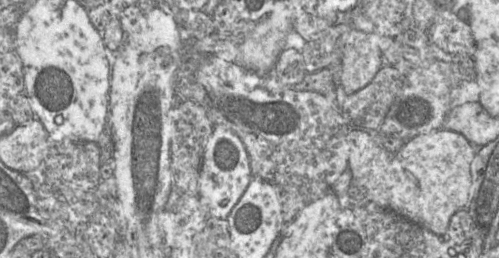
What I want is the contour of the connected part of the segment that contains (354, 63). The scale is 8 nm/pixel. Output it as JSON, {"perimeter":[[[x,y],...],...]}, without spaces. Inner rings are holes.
{"perimeter":[[[353,28],[340,63],[340,84],[345,93],[366,87],[384,64],[377,36]]]}

